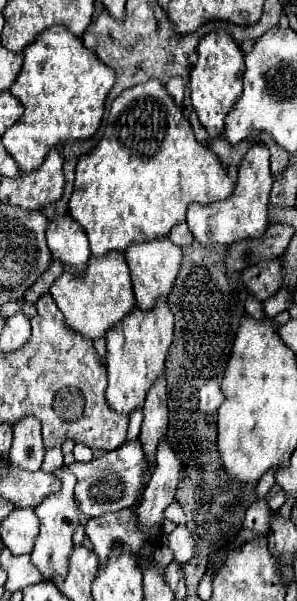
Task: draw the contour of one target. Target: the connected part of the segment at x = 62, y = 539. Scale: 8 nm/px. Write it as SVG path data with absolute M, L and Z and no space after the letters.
M58 467L52 471L54 475L58 475L62 487L54 493L54 495L48 495L34 511L36 511L36 517L40 521L40 533L38 533L38 539L34 541L34 551L32 551L32 563L42 571L44 579L52 579L54 575L66 575L66 559L72 551L72 533L74 529L78 527L78 505L74 501L74 485L76 485L76 479L74 475L70 475L66 471L66 467Z

